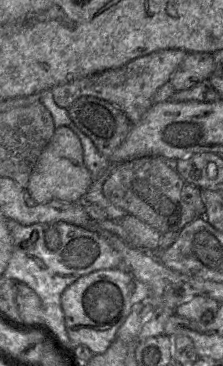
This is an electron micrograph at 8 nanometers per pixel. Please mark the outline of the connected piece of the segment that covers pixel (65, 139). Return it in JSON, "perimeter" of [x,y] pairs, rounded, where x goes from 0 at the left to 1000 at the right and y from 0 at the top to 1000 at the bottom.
{"perimeter":[[[278,344],[247,361],[179,423],[135,489],[121,522],[170,555],[233,546],[341,555],[386,533],[426,486],[386,459],[372,440],[372,407],[354,374],[305,347]]]}

